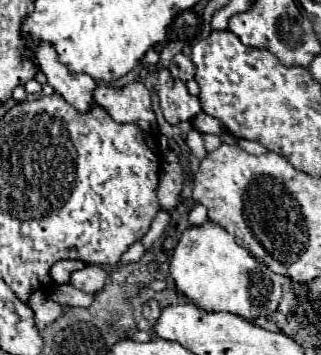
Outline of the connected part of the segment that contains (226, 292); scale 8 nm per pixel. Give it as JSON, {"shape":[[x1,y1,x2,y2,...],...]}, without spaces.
{"shape":[[211,221,183,231,171,257,171,277,177,293,187,297,187,301,199,309,209,313,227,311,249,323,255,323,259,317,265,317,277,309,285,281,285,277,255,261,247,249,237,245,225,229]]}

